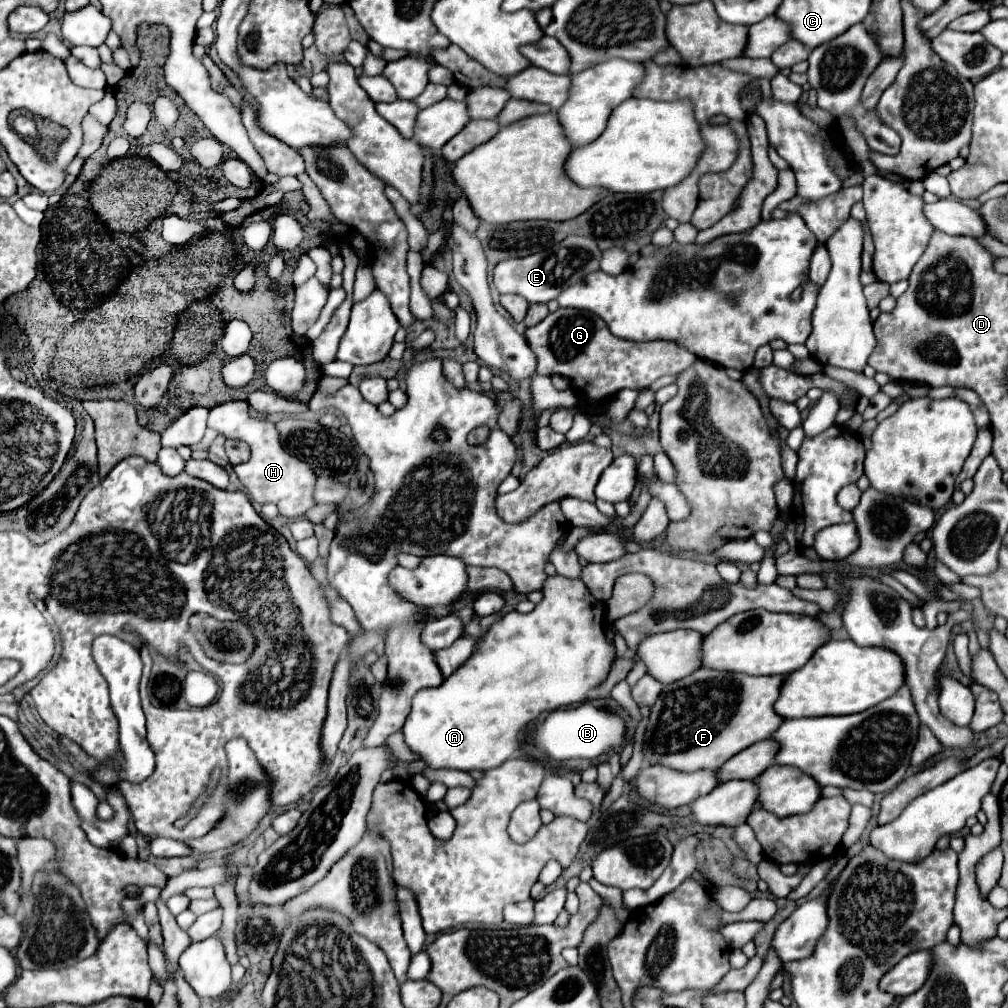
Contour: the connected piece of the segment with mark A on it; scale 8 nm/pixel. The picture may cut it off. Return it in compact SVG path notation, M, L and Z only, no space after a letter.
M562 575L546 579L542 593L544 599L532 613L522 615L518 611L510 611L492 623L478 639L472 657L444 679L440 687L416 693L402 733L410 749L420 753L430 769L486 771L502 765L520 747L522 729L538 719L540 713L584 703L590 699L590 691L606 681L616 657L616 647L606 641L604 603L598 601L588 587L584 587L582 579L566 579Z

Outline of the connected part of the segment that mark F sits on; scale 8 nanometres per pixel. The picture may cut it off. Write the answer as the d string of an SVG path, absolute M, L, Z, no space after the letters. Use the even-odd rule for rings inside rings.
M698 669L692 675L670 683L652 705L650 727L644 737L648 765L664 763L676 771L698 771L722 767L742 749L768 739L782 725L774 703L780 697L784 675L746 675L714 669Z

